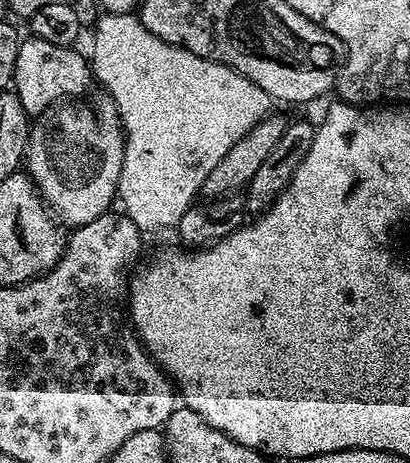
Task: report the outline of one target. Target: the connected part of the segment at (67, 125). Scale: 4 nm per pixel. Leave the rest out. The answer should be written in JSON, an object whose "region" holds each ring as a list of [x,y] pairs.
{"region":[[[100,96],[94,102],[85,102],[86,100],[69,100],[64,104],[56,104],[49,107],[49,109],[42,111],[41,114],[36,115],[32,119],[29,128],[29,139],[27,140],[27,148],[25,149],[25,160],[23,163],[24,169],[31,177],[33,185],[36,186],[38,194],[44,199],[45,205],[62,223],[63,221],[69,225],[69,228],[76,228],[78,226],[86,226],[91,224],[91,220],[95,220],[99,216],[110,213],[112,204],[114,205],[117,198],[117,185],[119,184],[119,176],[123,168],[123,152],[125,151],[125,132],[121,125],[121,117],[115,108],[112,98],[108,96]]]}

